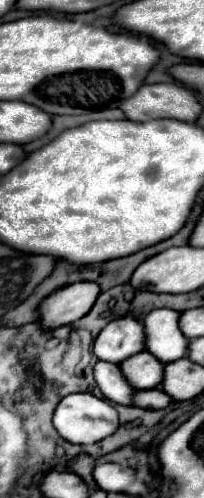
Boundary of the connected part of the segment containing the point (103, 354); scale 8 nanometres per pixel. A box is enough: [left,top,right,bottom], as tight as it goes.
[95,317,145,365]

